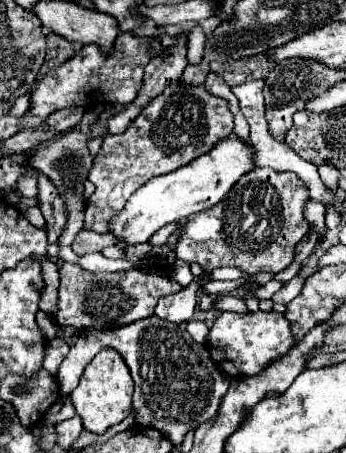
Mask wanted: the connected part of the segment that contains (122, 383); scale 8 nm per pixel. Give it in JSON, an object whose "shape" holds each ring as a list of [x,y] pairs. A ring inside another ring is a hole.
{"shape":[[[105,348],[85,366],[81,382],[69,394],[69,400],[73,402],[75,412],[81,416],[85,430],[89,430],[93,434],[103,434],[109,426],[119,424],[131,412],[131,408],[133,408],[131,396],[133,396],[133,382],[131,382],[127,364],[115,350]]]}

